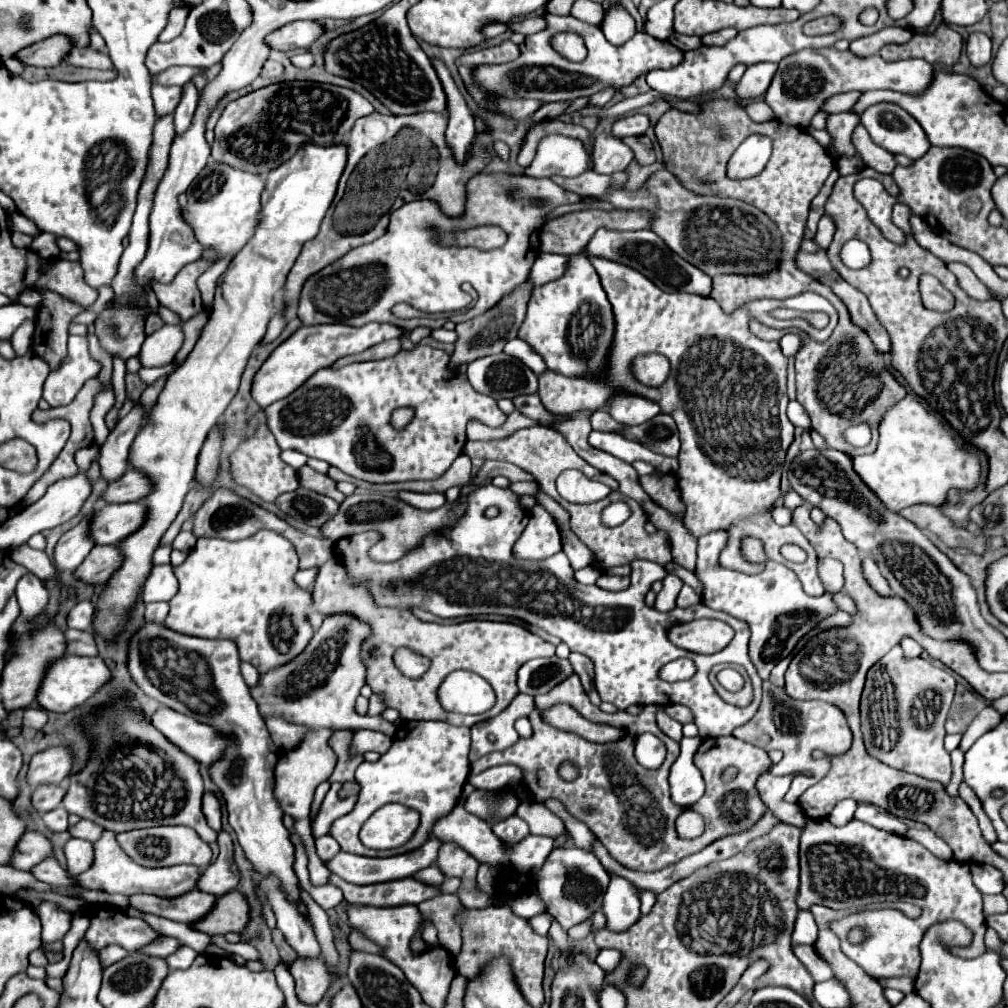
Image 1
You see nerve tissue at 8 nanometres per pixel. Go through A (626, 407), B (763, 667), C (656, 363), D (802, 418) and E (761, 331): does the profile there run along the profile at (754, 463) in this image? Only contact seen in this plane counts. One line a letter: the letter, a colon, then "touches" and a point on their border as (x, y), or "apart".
A: touches (636, 396)
B: touches (723, 548)
C: touches (641, 382)
D: touches (787, 416)
E: touches (758, 336)

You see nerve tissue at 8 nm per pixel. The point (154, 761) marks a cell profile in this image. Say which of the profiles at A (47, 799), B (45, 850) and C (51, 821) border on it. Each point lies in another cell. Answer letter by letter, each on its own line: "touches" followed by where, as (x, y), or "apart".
A: touches (64, 793)
B: apart
C: touches (65, 808)

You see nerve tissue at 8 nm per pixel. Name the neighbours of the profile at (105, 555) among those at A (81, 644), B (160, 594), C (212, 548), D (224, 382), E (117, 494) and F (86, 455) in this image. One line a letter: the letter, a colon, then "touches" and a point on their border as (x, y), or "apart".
A: apart
B: apart
C: apart
D: touches (121, 564)
E: apart
F: apart

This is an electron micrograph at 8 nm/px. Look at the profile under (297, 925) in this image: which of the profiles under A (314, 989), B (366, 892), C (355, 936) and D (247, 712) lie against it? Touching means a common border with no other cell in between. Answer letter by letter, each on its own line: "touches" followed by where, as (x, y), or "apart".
A: touches (309, 958)
B: apart
C: apart
D: touches (286, 892)

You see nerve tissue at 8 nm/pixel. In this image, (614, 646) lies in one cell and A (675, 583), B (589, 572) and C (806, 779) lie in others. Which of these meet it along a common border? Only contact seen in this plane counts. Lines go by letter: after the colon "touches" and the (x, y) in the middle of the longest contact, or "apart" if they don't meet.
A: touches (663, 611)
B: touches (580, 582)
C: touches (748, 720)

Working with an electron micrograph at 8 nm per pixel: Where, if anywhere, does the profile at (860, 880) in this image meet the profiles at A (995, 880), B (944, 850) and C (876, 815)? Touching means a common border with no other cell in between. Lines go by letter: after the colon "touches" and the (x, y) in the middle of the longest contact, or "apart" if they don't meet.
A: touches (972, 881)
B: touches (927, 849)
C: touches (878, 828)

